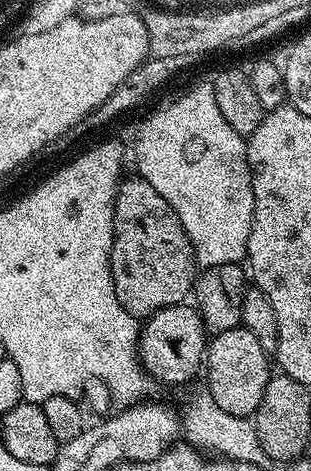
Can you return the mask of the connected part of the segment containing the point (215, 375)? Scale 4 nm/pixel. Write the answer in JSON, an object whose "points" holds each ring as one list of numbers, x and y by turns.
{"points":[[235,326,226,332,216,334,206,347,202,363,203,377,208,377,206,393,218,404,218,408,230,412,235,418,255,415,258,404,262,404,262,392,270,377,269,355,258,344,258,339,245,326]]}

